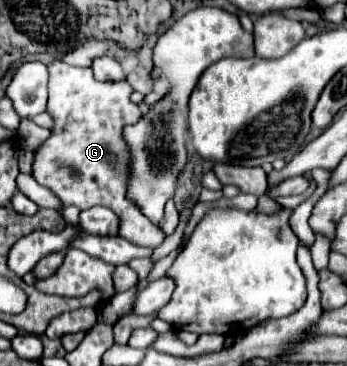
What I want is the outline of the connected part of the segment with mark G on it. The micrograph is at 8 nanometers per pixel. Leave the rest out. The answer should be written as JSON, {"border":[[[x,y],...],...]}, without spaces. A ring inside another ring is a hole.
{"border":[[[88,39],[84,45],[70,51],[62,61],[48,65],[48,113],[54,117],[54,129],[50,139],[36,151],[32,175],[40,185],[52,189],[64,207],[76,205],[78,209],[90,209],[102,205],[112,209],[120,219],[120,237],[138,247],[154,249],[164,241],[162,231],[158,231],[158,227],[126,199],[128,151],[126,143],[122,143],[122,127],[136,123],[142,117],[142,111],[130,101],[132,87],[126,81],[102,83],[94,79],[90,69],[96,57],[110,55],[114,49],[118,49],[118,43],[112,39]]]}

